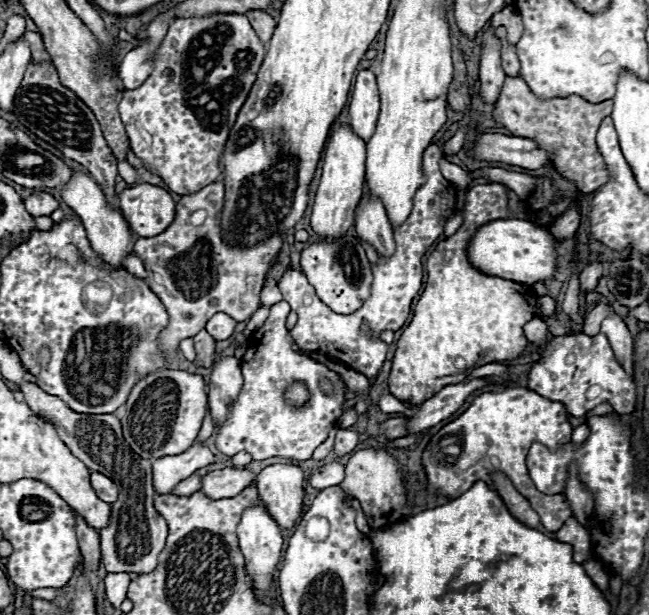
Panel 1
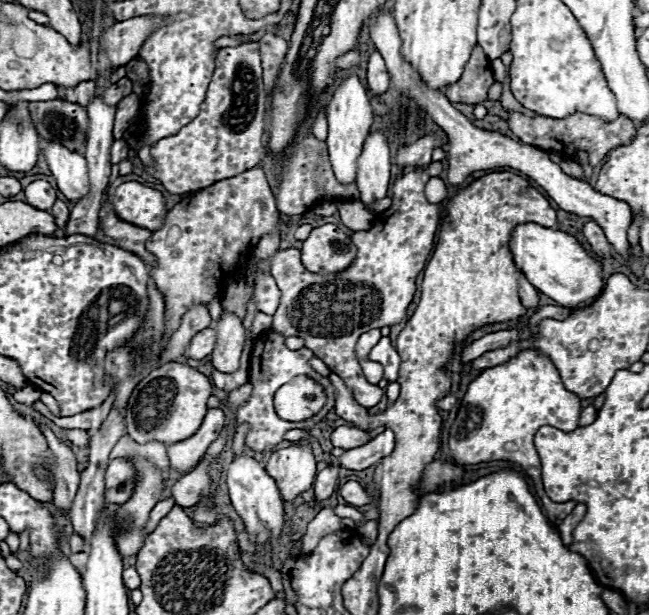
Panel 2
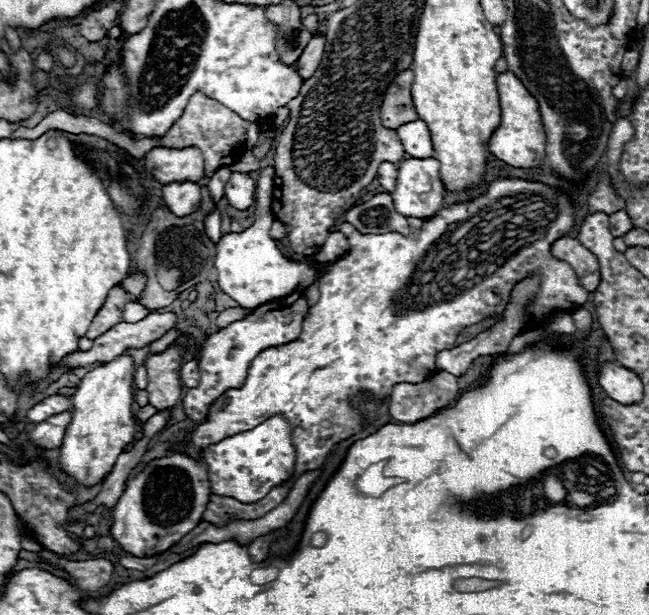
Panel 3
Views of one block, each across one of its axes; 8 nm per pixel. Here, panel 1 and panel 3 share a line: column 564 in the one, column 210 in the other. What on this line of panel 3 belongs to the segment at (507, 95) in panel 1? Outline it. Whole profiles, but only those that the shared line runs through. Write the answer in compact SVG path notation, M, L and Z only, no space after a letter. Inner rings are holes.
M196 92L190 98L182 118L160 140L160 146L166 146L166 148L196 146L198 150L202 150L202 156L204 156L204 176L210 178L218 168L232 166L232 164L236 164L242 158L248 126L250 126L248 120L242 120L236 112L232 112L224 104L212 100L204 92Z

